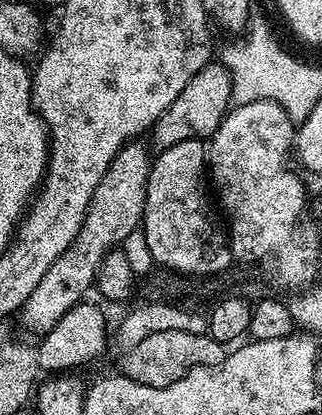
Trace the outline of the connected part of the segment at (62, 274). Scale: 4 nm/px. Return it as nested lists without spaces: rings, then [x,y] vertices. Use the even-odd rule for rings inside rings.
[[[139,139],[128,141],[111,160],[101,183],[97,183],[97,191],[93,191],[93,199],[81,223],[81,231],[77,231],[73,243],[69,243],[69,247],[65,247],[65,251],[57,255],[53,267],[45,271],[41,283],[33,287],[33,295],[29,295],[29,299],[18,312],[17,317],[23,320],[24,327],[36,335],[52,329],[61,319],[61,315],[65,315],[86,298],[83,296],[86,295],[87,288],[91,289],[96,284],[96,273],[105,254],[122,246],[127,236],[142,226],[153,153],[141,142]]]

